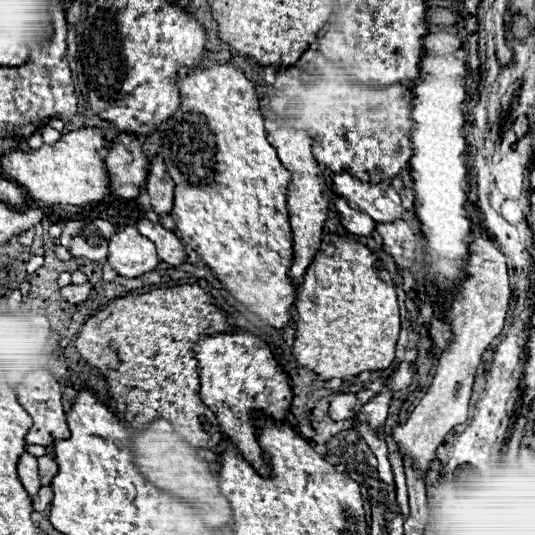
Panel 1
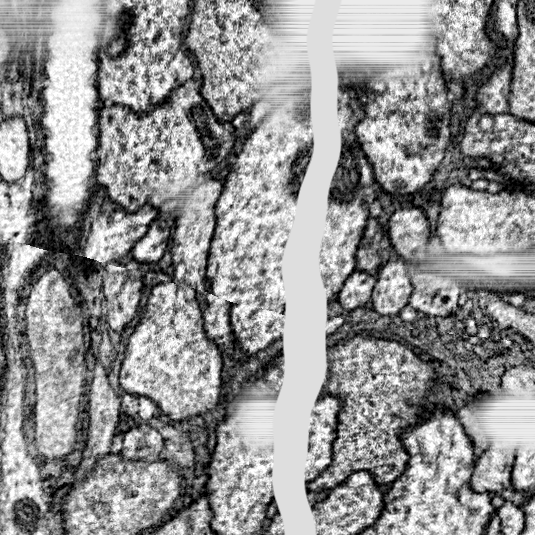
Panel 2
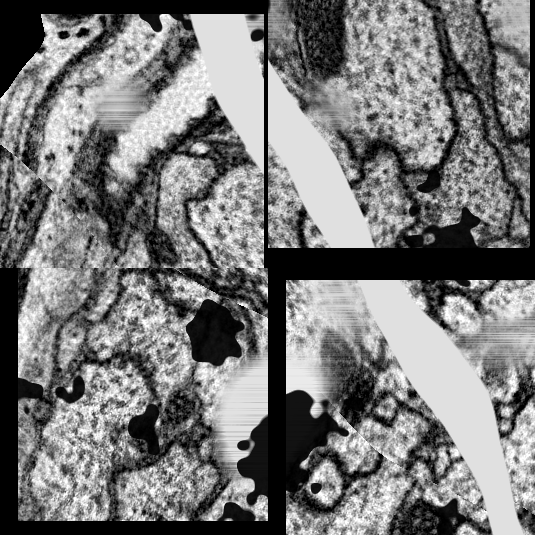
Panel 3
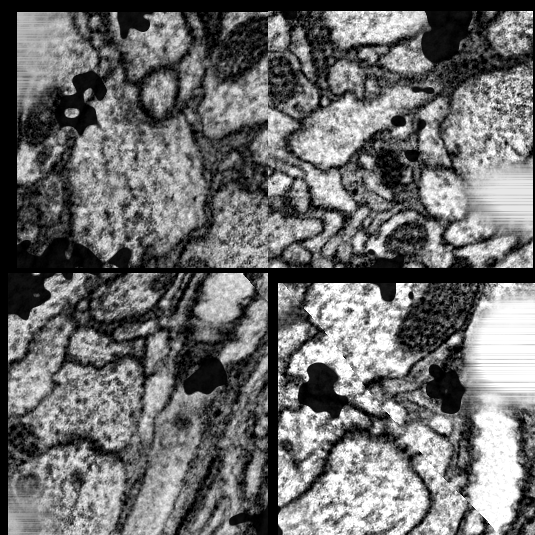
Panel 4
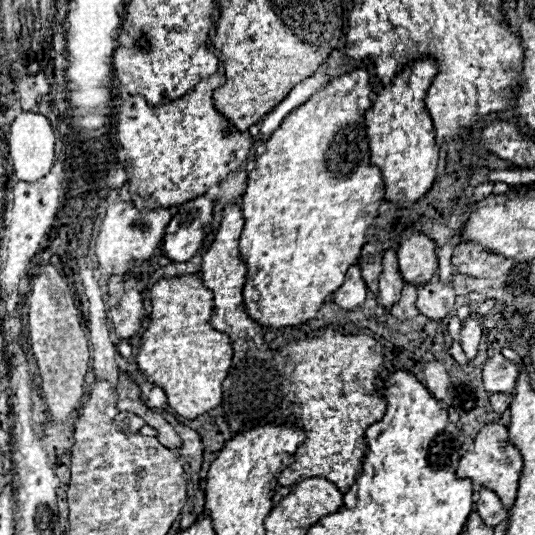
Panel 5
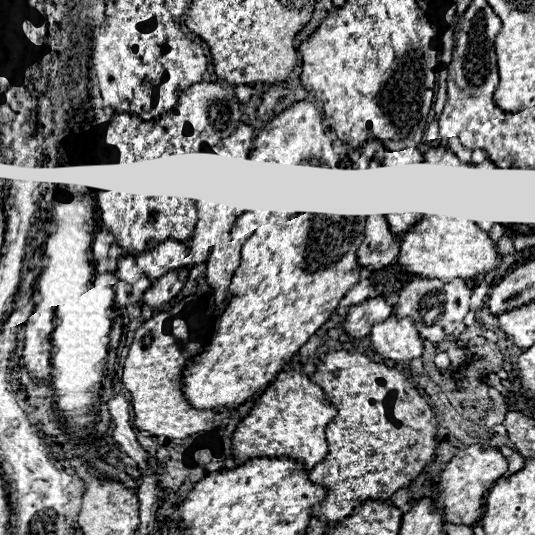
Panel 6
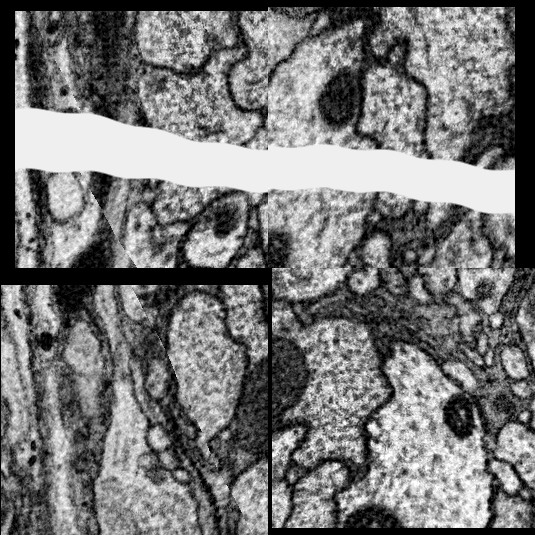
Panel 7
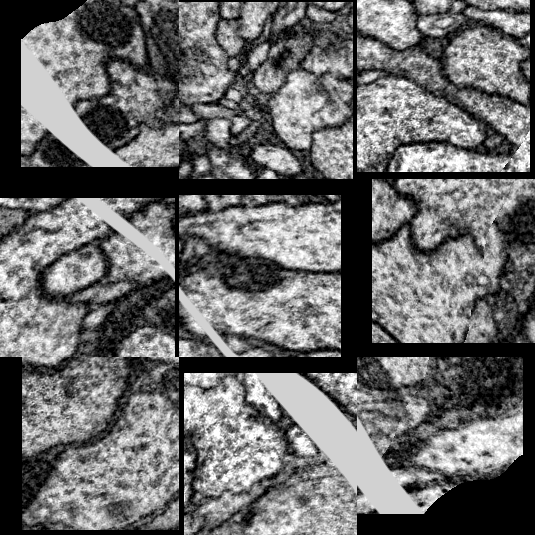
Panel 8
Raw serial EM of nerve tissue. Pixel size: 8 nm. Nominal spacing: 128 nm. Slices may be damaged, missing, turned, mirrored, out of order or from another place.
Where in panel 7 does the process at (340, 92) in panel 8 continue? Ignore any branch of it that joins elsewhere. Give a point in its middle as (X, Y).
(375, 253)

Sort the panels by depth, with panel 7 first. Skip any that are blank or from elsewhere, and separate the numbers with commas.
7, 5, 2, 1, 6, 4, 3, 8

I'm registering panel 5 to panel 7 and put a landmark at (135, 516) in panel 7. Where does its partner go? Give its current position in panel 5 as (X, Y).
(109, 462)

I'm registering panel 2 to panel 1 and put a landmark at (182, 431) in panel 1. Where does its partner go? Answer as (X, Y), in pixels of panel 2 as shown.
(350, 480)

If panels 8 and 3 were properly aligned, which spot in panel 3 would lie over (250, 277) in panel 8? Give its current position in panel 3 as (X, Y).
(332, 342)

